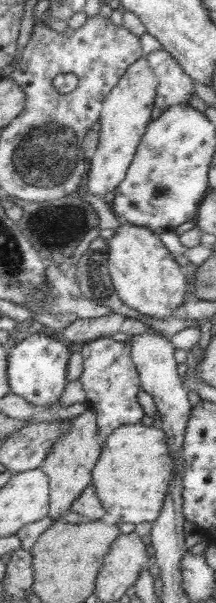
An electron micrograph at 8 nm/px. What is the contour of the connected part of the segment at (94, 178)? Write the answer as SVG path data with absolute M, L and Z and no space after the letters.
M144 56L132 63L120 77L118 84L104 98L100 112L100 130L98 146L93 158L89 160L88 190L92 194L106 194L120 184L134 159L141 136L150 122L150 113L154 110L158 79Z

